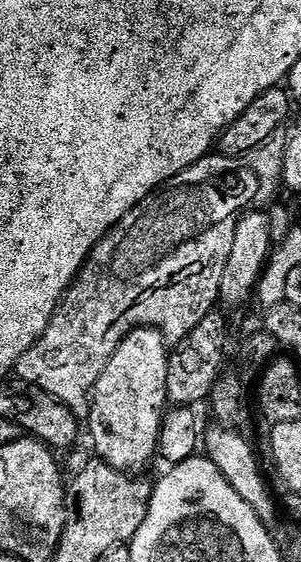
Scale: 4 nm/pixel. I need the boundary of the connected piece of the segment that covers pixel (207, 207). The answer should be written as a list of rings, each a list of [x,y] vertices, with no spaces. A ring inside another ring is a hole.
[[[275,138],[261,142],[261,146],[249,150],[241,157],[208,154],[202,156],[193,166],[181,170],[181,174],[177,174],[172,180],[165,182],[151,192],[137,206],[133,206],[133,210],[129,210],[129,214],[125,214],[125,218],[121,218],[121,222],[117,222],[117,226],[109,229],[105,234],[105,238],[101,238],[101,242],[97,242],[95,249],[88,254],[83,269],[76,274],[75,281],[71,283],[71,287],[67,289],[63,296],[58,310],[55,311],[55,316],[45,330],[45,334],[19,359],[17,365],[18,379],[41,386],[41,390],[53,394],[53,398],[67,404],[73,415],[80,418],[86,417],[91,406],[90,395],[95,391],[97,378],[101,378],[101,370],[105,370],[109,358],[113,358],[113,350],[117,350],[117,346],[121,346],[123,339],[134,328],[156,328],[163,335],[168,345],[174,346],[181,342],[181,338],[185,338],[185,334],[189,334],[189,330],[193,330],[193,326],[197,326],[197,322],[201,322],[201,318],[208,316],[220,303],[221,274],[225,274],[225,262],[229,262],[229,253],[233,251],[235,227],[238,226],[239,219],[249,212],[266,209],[268,207],[266,204],[273,203],[275,195],[281,192],[282,188],[283,145]]]

